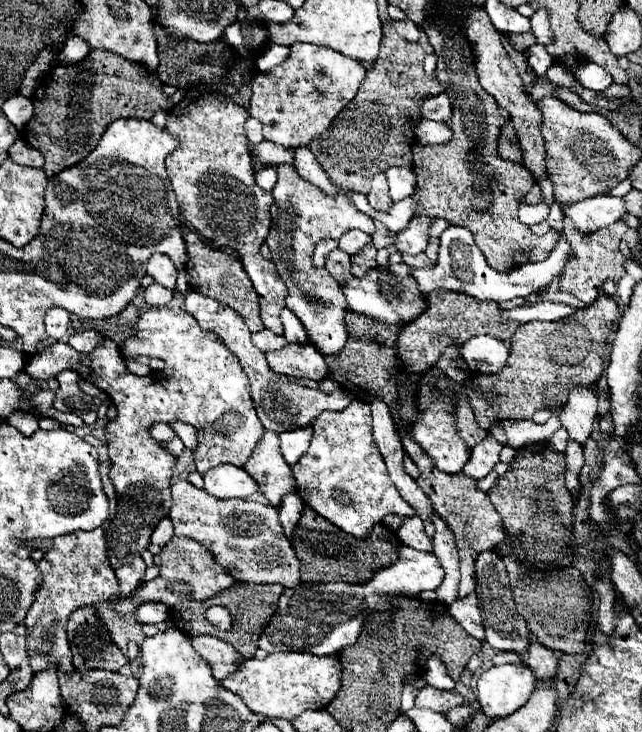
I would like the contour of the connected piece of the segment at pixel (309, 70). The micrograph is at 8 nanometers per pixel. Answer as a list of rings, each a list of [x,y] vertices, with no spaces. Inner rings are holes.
[[[295,43],[291,55],[271,71],[253,77],[251,115],[263,123],[263,137],[287,149],[307,145],[315,135],[329,127],[333,117],[355,97],[365,67],[361,61],[341,55],[329,47]]]

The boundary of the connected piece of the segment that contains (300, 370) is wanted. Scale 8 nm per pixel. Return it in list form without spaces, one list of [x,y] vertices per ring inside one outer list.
[[[287,343],[275,353],[291,353],[291,377],[307,377],[313,381],[327,377],[325,357],[313,345]]]

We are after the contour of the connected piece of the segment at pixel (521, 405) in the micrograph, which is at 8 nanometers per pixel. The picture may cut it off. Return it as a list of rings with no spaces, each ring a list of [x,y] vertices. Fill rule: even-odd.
[[[601,293],[589,307],[577,309],[577,315],[553,323],[525,323],[513,339],[507,365],[495,375],[475,375],[475,383],[485,391],[499,395],[499,403],[485,403],[471,385],[465,385],[467,397],[475,411],[477,423],[487,429],[491,423],[503,419],[531,419],[539,409],[555,409],[567,401],[573,385],[595,385],[605,369],[607,339],[619,319],[619,307],[613,297]]]

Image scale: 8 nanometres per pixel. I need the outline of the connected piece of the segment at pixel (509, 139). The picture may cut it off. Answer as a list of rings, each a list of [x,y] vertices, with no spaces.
[[[509,121],[501,129],[501,135],[499,135],[499,141],[497,141],[497,151],[499,151],[499,155],[503,159],[521,163],[521,149],[519,149],[519,143],[517,143],[517,137],[515,137],[515,131],[513,131],[513,125]]]

